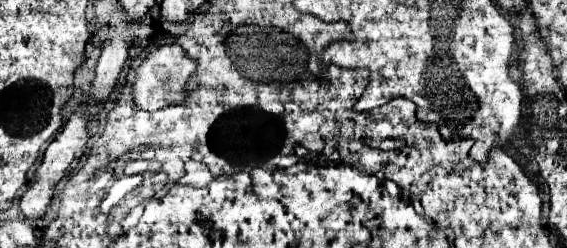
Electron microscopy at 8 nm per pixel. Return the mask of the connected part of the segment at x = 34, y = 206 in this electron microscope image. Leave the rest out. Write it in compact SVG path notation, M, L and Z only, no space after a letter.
M80 105L80 107L74 111L74 115L68 119L68 123L64 125L62 133L56 135L56 139L48 145L48 149L46 149L46 153L44 153L44 159L42 159L38 171L36 171L34 183L22 193L22 197L20 197L20 211L22 211L22 215L24 215L26 219L40 219L40 217L46 215L46 211L48 211L48 207L50 207L50 201L52 201L52 197L54 197L54 187L56 187L56 183L58 183L64 175L68 175L68 173L80 163L80 159L82 159L82 155L84 155L82 149L84 149L84 145L86 145L86 141L88 141L84 111L86 111L86 105Z

